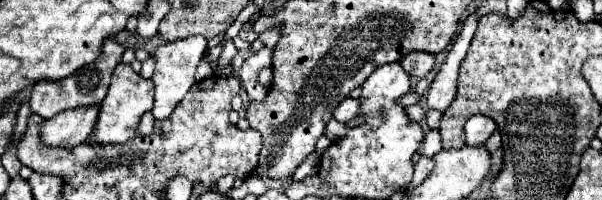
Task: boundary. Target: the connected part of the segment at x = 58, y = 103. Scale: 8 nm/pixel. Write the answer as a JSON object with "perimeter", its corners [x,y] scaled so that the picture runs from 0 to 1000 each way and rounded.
{"perimeter":[[[179,185],[169,215],[169,265],[163,275],[163,295],[156,315],[140,325],[133,355],[126,355],[116,385],[106,385],[100,405],[63,405],[50,475],[53,565],[63,565],[70,595],[83,595],[93,565],[110,555],[110,545],[126,545],[126,535],[140,535],[140,525],[166,525],[169,495],[176,485],[186,355],[203,305],[203,265],[206,265],[206,225],[199,225],[193,185]]]}

